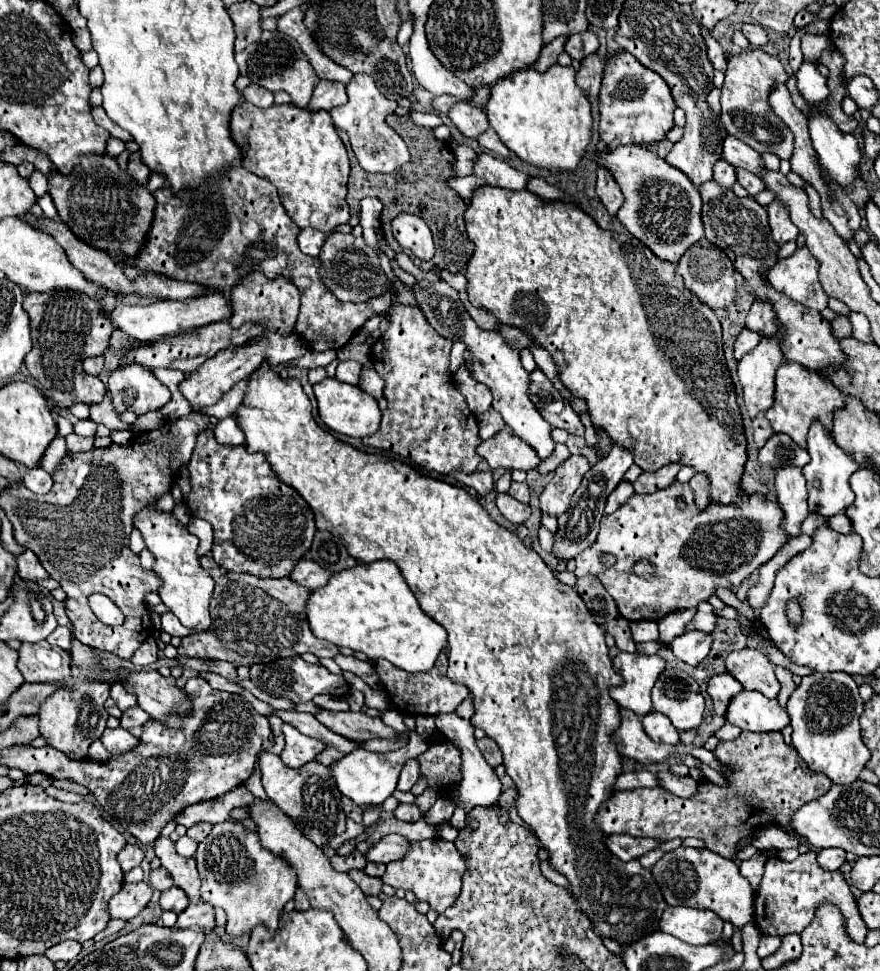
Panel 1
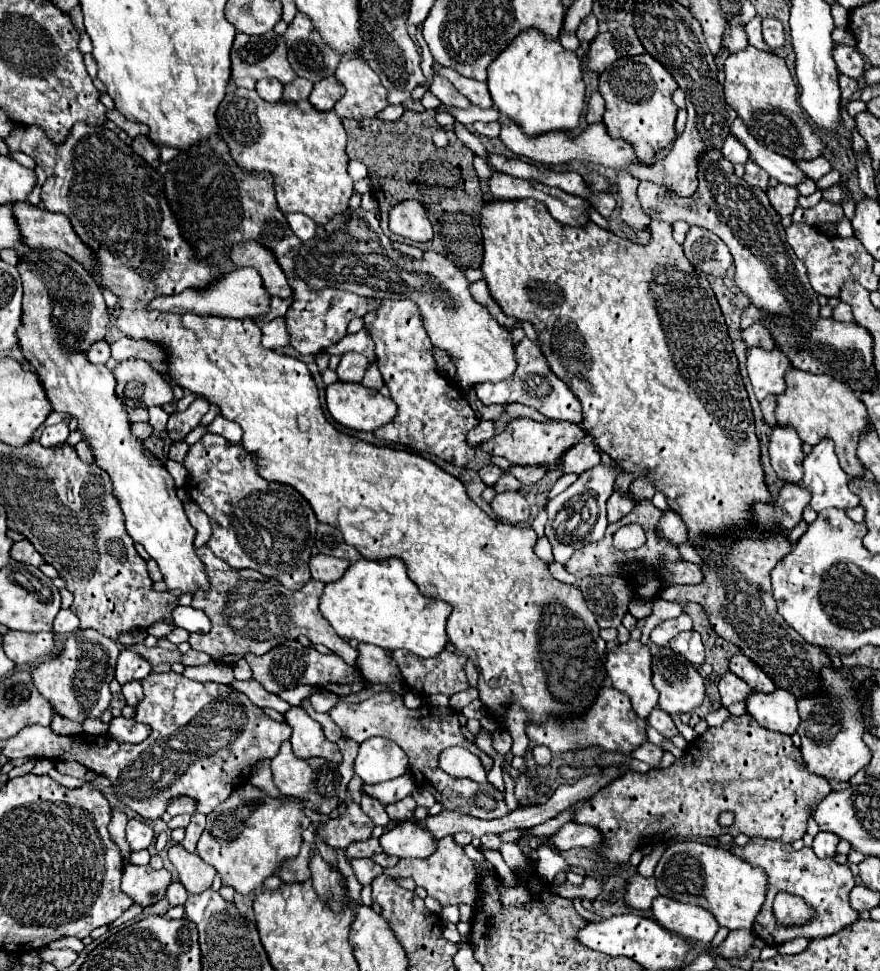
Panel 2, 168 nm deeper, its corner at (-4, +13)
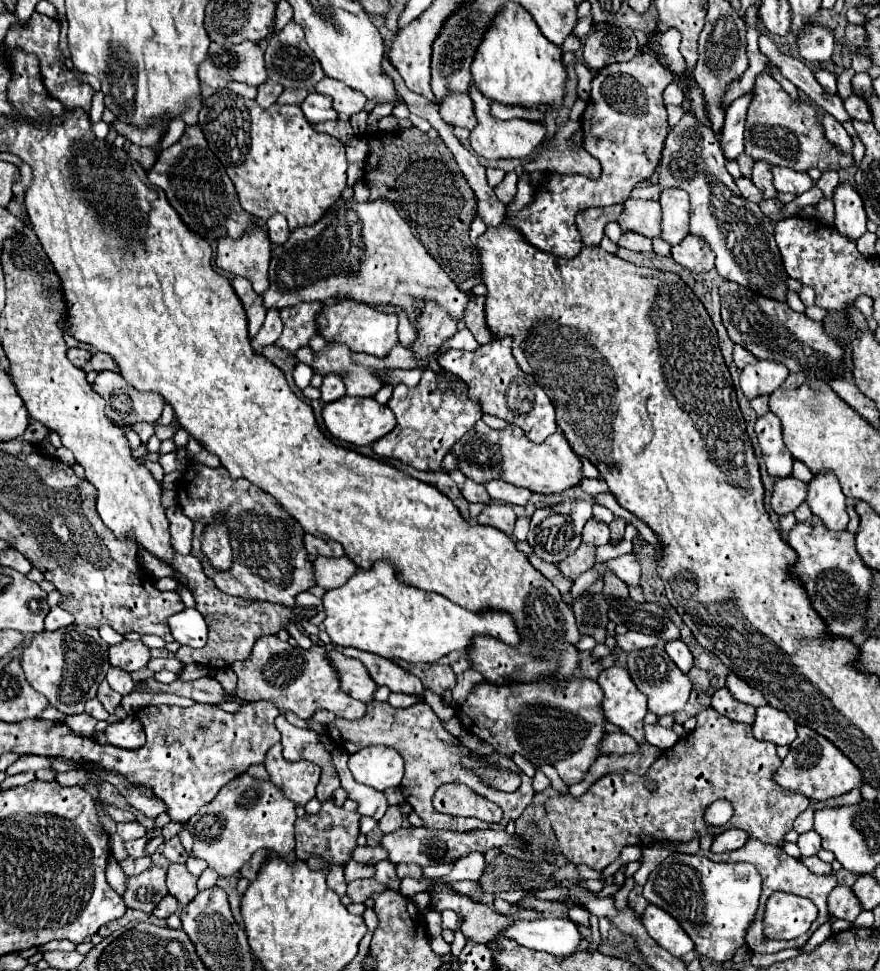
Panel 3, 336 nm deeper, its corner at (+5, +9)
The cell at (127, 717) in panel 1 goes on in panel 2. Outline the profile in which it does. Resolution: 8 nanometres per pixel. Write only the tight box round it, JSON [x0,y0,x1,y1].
[122,681,142,707]

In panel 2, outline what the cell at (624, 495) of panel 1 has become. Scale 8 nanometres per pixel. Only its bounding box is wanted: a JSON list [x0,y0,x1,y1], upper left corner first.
[608,491,634,523]

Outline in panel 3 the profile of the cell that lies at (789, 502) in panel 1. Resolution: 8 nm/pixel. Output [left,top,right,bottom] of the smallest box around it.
[755,413,793,477]

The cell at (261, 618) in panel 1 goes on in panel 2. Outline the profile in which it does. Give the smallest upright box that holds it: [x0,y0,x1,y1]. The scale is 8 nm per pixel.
[188,545,356,665]

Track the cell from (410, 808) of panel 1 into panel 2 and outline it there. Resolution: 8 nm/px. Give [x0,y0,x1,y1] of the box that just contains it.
[386,797,416,819]

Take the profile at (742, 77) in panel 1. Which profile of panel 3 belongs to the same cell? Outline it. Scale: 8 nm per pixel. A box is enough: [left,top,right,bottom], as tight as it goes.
[745,73,853,171]

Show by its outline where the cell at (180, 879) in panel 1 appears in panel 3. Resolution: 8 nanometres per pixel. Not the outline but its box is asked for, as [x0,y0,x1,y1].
[167,863,199,905]

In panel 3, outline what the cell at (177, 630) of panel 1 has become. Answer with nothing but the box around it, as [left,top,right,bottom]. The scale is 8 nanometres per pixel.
[169,609,207,649]

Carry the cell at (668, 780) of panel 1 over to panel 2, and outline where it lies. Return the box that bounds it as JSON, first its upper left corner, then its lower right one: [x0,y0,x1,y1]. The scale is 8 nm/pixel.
[632,743,664,769]

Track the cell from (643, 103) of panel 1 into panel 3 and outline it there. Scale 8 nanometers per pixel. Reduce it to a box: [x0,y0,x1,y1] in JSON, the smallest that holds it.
[505,53,671,257]

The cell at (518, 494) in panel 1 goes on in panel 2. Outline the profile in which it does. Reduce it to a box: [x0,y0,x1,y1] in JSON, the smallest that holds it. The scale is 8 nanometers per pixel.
[496,473,522,493]

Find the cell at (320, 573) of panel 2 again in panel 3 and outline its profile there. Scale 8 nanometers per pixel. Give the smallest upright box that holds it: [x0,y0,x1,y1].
[313,555,357,589]

